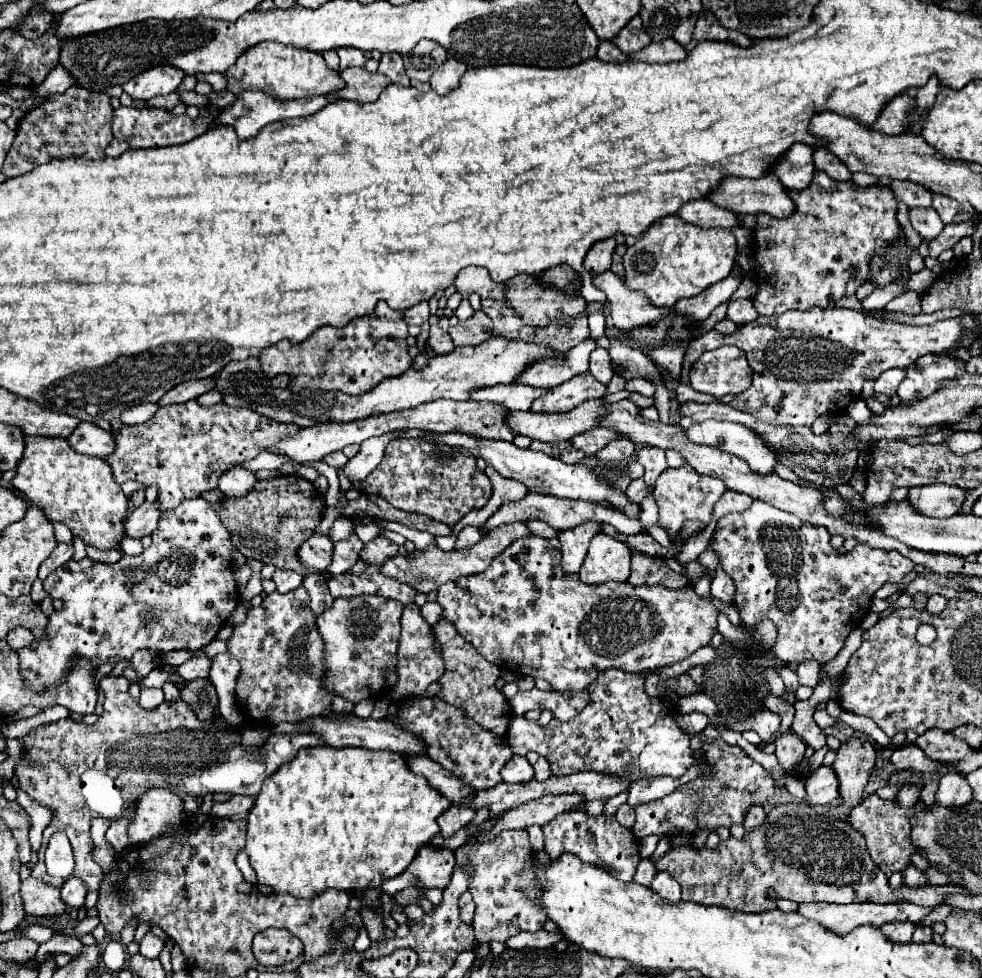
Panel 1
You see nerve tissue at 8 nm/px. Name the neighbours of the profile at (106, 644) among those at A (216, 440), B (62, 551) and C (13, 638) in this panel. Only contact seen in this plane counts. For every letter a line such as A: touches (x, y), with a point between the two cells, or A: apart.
A: touches (181, 503)
B: touches (57, 568)
C: touches (27, 647)

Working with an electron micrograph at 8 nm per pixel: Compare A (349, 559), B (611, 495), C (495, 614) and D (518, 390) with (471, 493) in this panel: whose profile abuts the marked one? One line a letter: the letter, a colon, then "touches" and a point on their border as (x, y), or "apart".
A: apart
B: touches (449, 447)
C: apart
D: apart

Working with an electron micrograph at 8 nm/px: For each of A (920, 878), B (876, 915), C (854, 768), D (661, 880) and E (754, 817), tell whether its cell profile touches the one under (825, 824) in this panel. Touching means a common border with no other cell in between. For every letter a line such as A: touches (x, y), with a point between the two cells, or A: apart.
A: touches (915, 885)
B: touches (867, 901)
C: touches (838, 817)
D: touches (674, 880)
E: touches (757, 826)

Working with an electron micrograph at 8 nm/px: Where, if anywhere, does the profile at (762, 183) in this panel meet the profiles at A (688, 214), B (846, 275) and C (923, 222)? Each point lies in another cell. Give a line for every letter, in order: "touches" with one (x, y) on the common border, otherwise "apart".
A: touches (719, 206)
B: touches (781, 217)
C: apart

